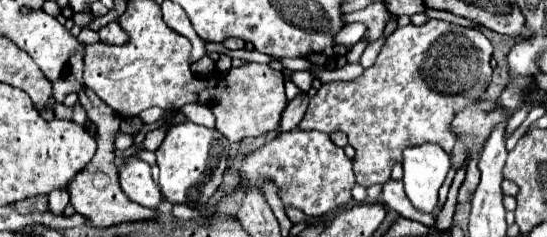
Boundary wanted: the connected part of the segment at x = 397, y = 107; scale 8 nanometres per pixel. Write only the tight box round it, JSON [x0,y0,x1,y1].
[298,19,492,187]

